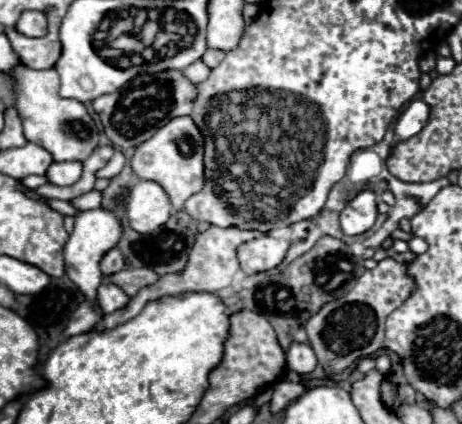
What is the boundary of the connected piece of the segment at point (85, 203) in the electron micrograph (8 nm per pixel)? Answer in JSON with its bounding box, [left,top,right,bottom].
[71,190,103,210]

